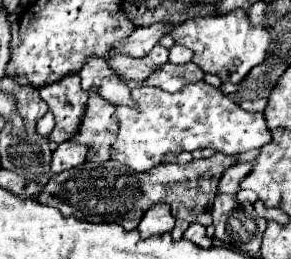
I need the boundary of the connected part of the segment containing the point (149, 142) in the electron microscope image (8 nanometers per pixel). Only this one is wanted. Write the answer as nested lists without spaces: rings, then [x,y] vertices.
[[[205,82],[183,86],[179,92],[165,92],[161,88],[143,86],[131,90],[135,106],[115,106],[119,120],[117,140],[111,146],[111,160],[129,166],[135,172],[145,172],[165,160],[167,154],[179,156],[181,152],[197,148],[213,148],[227,156],[261,148],[271,140],[269,128],[261,112],[245,112],[233,100]]]

